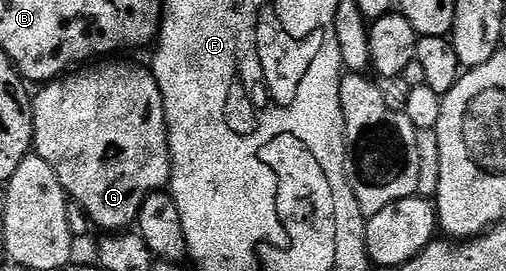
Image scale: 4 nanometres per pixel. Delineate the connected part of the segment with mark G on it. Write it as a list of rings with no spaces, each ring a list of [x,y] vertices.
[[[113,62],[98,63],[101,65],[90,72],[62,75],[46,83],[42,87],[45,89],[32,97],[33,148],[55,170],[66,197],[80,206],[96,227],[98,224],[106,233],[116,234],[132,229],[146,198],[168,185],[169,131],[165,125],[163,98],[152,71],[137,64],[109,63]]]

